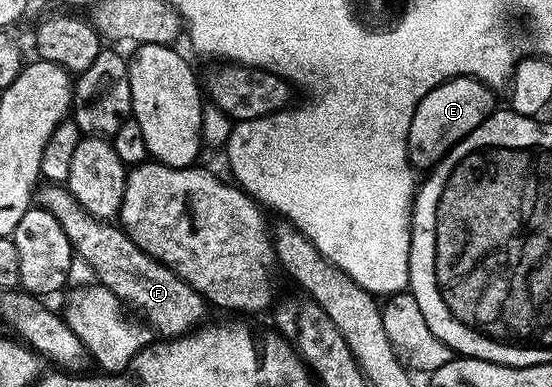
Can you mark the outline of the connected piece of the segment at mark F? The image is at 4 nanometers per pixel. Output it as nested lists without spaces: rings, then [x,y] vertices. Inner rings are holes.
[[[45,184],[39,190],[38,205],[41,209],[48,209],[50,215],[58,219],[62,231],[66,231],[66,235],[72,241],[73,254],[79,260],[81,257],[92,268],[95,275],[93,278],[115,293],[121,302],[136,307],[145,317],[142,317],[143,320],[161,338],[183,337],[205,320],[206,302],[202,294],[194,291],[190,283],[174,275],[174,271],[170,271],[160,261],[146,255],[119,224],[91,217],[63,184]]]

